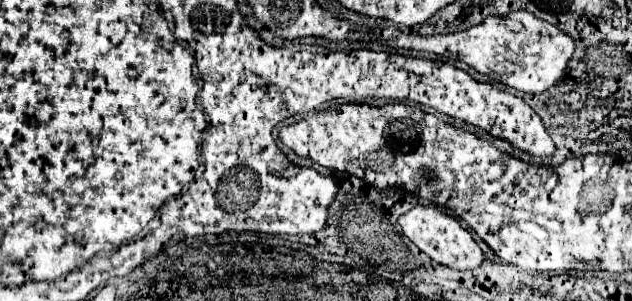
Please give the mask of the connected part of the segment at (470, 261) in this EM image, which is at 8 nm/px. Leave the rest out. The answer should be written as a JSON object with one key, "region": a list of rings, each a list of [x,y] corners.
{"region":[[[413,207],[411,211],[399,217],[399,225],[403,227],[405,237],[409,237],[427,257],[445,267],[469,271],[477,269],[483,263],[483,251],[475,243],[471,233],[463,229],[455,217],[443,213],[439,207]]]}

